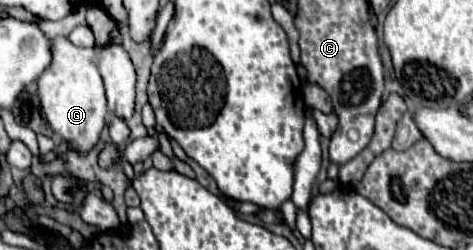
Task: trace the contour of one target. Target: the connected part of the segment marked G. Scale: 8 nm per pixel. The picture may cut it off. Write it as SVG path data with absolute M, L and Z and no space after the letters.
M56 37L52 41L52 63L38 79L38 95L42 101L42 111L54 133L66 139L70 147L78 149L78 155L88 155L88 151L96 147L108 115L94 49L76 47L66 37Z

